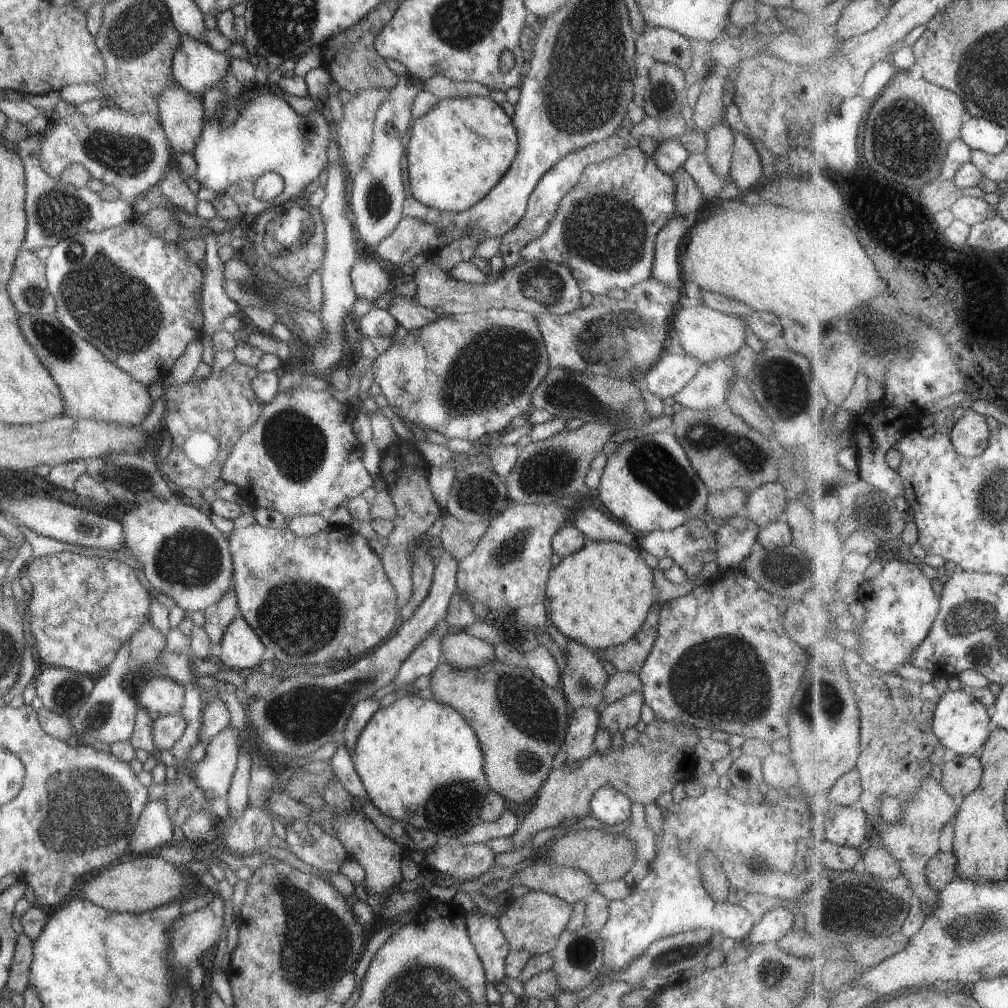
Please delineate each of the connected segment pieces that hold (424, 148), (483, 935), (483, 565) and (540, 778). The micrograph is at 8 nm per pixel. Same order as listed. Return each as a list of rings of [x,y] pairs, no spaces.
[[[476,92],[472,96],[456,97],[456,98],[441,98],[437,101],[435,106],[432,106],[425,114],[418,116],[416,119],[412,119],[409,125],[407,137],[405,138],[405,160],[404,163],[404,179],[406,192],[426,207],[438,211],[447,211],[458,213],[467,210],[470,206],[473,206],[477,201],[480,201],[490,190],[499,182],[499,179],[503,176],[503,173],[509,168],[512,163],[513,157],[516,153],[517,137],[515,129],[511,124],[511,119],[505,115],[502,107],[496,102],[493,102],[487,95],[482,95],[480,92]]]
[[[467,912],[464,918],[470,943],[473,945],[487,982],[500,987],[505,977],[504,958],[510,951],[504,934],[499,930],[498,919],[487,913]]]
[[[511,504],[490,520],[476,547],[458,561],[455,573],[456,590],[469,604],[483,604],[490,611],[503,606],[511,610],[543,602],[546,578],[551,570],[550,540],[565,523],[573,509],[548,505]]]
[[[449,630],[441,637],[440,640],[441,662],[430,672],[430,681],[428,686],[431,690],[431,698],[438,703],[450,706],[456,710],[472,728],[475,738],[478,742],[478,747],[482,752],[482,769],[486,778],[489,790],[496,792],[502,796],[508,806],[516,811],[524,810],[527,805],[527,800],[534,796],[539,790],[541,784],[544,783],[545,777],[549,774],[551,759],[555,756],[555,752],[561,748],[562,740],[564,739],[566,728],[568,725],[570,708],[564,698],[559,687],[549,688],[544,682],[541,682],[527,667],[513,666],[494,660],[494,648],[489,643],[482,641],[476,637],[472,637],[469,633],[463,630]]]

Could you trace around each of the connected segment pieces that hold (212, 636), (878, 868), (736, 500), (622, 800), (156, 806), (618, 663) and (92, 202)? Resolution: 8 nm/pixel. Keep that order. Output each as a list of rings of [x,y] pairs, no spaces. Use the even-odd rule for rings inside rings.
[[[232,584],[219,600],[204,608],[204,622],[201,628],[211,643],[208,658],[214,659],[214,656],[218,654],[219,639],[223,636],[225,627],[237,614],[236,596]]]
[[[868,844],[863,851],[860,870],[883,879],[896,879],[901,876],[900,862],[885,847],[876,848]]]
[[[731,487],[721,492],[708,493],[706,498],[706,518],[717,523],[725,522],[731,515],[737,515],[747,494],[740,488]]]
[[[601,787],[591,796],[589,816],[607,826],[624,825],[629,820],[630,803],[622,792],[611,787]]]
[[[162,801],[142,805],[128,842],[128,856],[153,853],[157,846],[172,842],[172,826]]]
[[[654,602],[641,625],[641,628],[622,645],[607,647],[596,651],[601,661],[606,660],[616,671],[637,673],[647,658],[656,637],[656,626],[660,606]]]
[[[38,136],[25,137],[15,144],[15,150],[24,170],[24,213],[26,227],[21,251],[36,251],[41,247],[51,248],[64,238],[87,231],[100,231],[133,218],[132,206],[117,198],[106,201],[86,186],[75,188],[49,176],[41,167],[36,155]]]

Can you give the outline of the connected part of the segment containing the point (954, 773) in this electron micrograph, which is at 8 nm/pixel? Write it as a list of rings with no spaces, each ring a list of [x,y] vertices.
[[[955,755],[942,766],[941,782],[953,798],[959,802],[975,792],[982,783],[984,766],[979,755]]]

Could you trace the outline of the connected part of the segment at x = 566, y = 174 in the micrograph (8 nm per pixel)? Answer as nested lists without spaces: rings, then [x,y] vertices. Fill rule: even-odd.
[[[613,133],[605,138],[600,138],[595,142],[586,144],[584,147],[579,147],[574,151],[568,152],[561,159],[556,160],[551,168],[548,168],[533,190],[529,193],[526,209],[521,217],[521,220],[503,236],[500,236],[498,244],[498,252],[502,258],[504,268],[515,266],[521,261],[519,251],[532,240],[540,237],[548,227],[548,224],[554,217],[560,200],[569,192],[570,188],[578,181],[581,171],[588,165],[607,160],[609,157],[614,157],[625,150],[627,141],[617,134]]]

